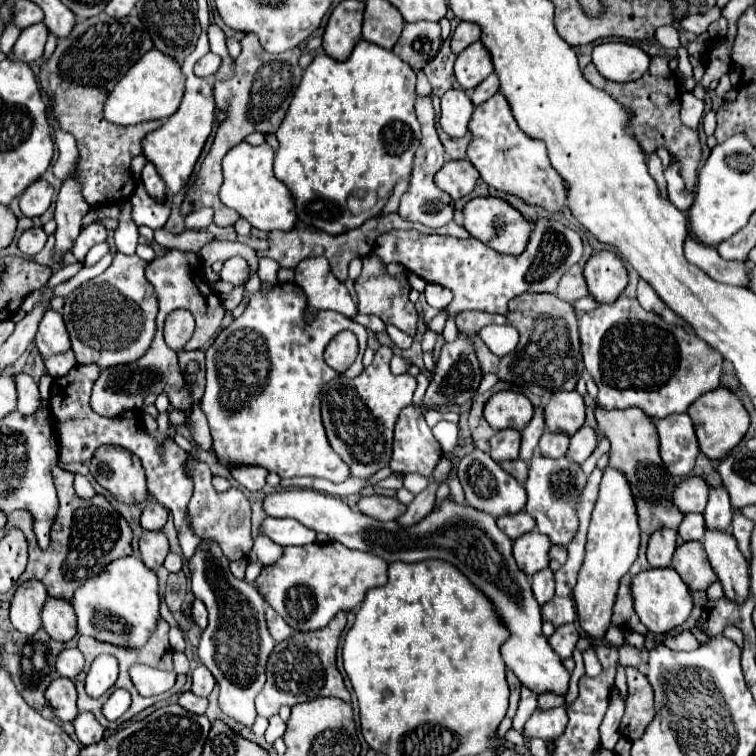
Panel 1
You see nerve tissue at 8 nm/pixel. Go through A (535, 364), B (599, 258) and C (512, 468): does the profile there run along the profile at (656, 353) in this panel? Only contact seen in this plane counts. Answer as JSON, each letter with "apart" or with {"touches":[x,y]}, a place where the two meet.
{"A":{"touches":[580,342]},"B":{"touches":[610,303]},"C":"apart"}

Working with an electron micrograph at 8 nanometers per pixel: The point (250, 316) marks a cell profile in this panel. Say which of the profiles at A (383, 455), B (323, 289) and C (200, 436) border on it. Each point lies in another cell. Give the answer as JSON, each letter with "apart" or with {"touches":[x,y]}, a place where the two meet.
{"A":{"touches":[325,430]},"B":{"touches":[320,309]},"C":{"touches":[204,414]}}

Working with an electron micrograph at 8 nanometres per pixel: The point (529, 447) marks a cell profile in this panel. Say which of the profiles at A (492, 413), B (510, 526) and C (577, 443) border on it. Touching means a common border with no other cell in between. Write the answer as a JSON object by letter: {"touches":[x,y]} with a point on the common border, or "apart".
{"A":{"touches":[530,419]},"B":"apart","C":"apart"}

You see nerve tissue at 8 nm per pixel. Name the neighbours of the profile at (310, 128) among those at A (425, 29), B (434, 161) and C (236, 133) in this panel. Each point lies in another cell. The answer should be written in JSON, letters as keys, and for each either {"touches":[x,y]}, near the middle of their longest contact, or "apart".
{"A":{"touches":[403,59]},"B":{"touches":[420,135]},"C":{"touches":[290,101]}}

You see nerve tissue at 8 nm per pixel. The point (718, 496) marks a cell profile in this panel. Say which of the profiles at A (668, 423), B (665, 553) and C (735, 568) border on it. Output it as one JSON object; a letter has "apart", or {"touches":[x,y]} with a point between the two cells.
{"A":"apart","B":"apart","C":{"touches":[717,529]}}

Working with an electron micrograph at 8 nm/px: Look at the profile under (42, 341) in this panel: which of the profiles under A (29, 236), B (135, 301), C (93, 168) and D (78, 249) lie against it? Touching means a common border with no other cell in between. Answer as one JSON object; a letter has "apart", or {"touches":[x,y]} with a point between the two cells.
{"A":"apart","B":{"touches":[66,330]},"C":"apart","D":"apart"}

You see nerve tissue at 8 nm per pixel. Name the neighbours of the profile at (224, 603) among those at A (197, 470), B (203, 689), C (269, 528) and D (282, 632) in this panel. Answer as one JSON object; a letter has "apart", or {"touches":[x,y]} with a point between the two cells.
{"A":{"touches":[219,546]},"B":{"touches":[210,671]},"C":"apart","D":{"touches":[267,626]}}

